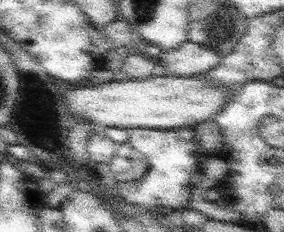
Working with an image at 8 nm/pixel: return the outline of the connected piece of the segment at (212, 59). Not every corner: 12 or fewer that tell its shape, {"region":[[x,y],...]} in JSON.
{"region":[[187,40],[159,58],[154,74],[203,75],[222,58]]}

